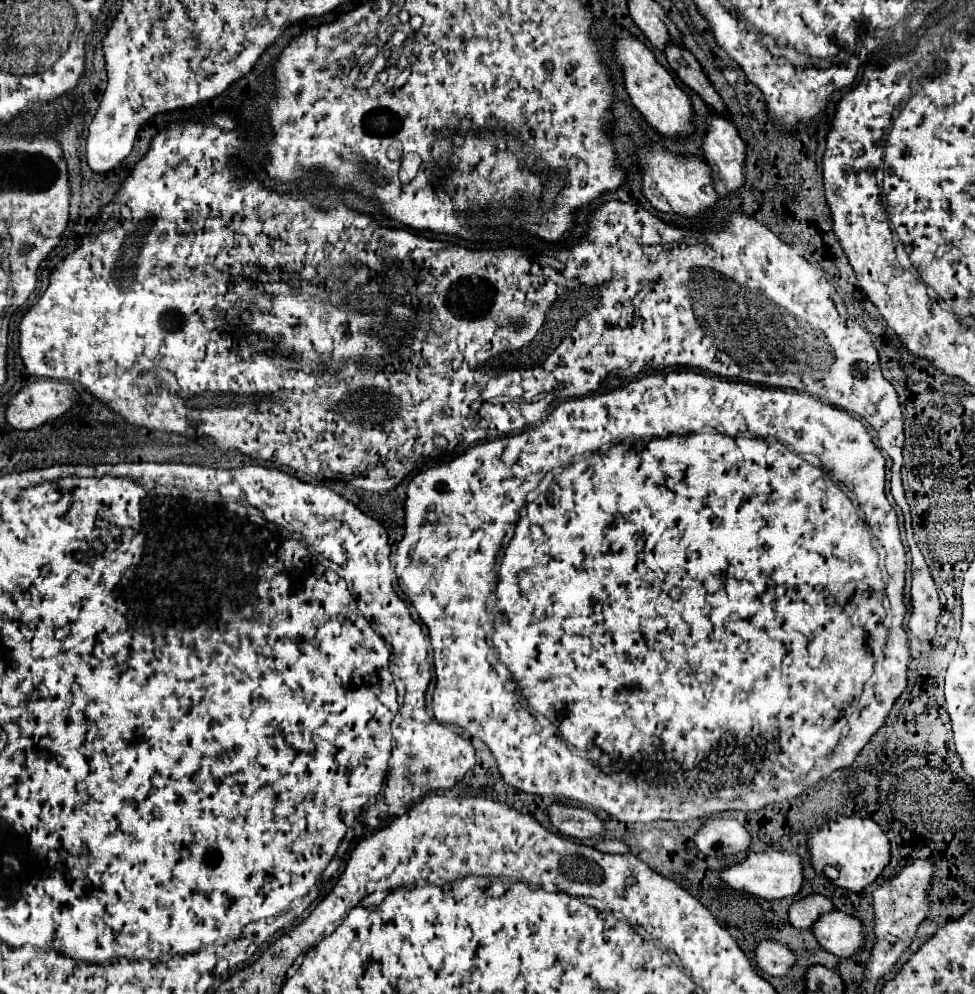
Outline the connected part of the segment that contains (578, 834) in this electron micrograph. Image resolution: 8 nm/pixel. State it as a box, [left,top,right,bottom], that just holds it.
[549,804,605,838]

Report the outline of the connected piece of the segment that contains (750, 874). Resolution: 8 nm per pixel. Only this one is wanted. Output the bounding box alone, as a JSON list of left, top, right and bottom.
[721,852,803,900]

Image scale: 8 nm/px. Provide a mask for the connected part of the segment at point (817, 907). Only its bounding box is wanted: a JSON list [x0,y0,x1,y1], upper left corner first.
[789,894,835,930]

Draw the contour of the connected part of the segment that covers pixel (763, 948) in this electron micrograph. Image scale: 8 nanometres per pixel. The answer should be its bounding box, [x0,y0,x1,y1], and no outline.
[755,940,797,976]

